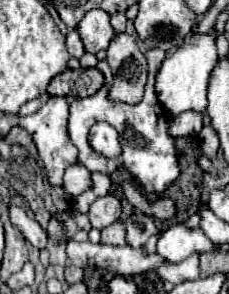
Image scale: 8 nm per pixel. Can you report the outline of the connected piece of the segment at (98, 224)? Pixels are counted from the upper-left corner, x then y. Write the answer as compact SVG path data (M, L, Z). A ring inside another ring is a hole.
M113 194L101 196L101 198L97 198L91 204L87 216L91 220L91 226L101 230L101 228L105 228L109 224L115 224L119 220L119 216L121 216L121 202Z

